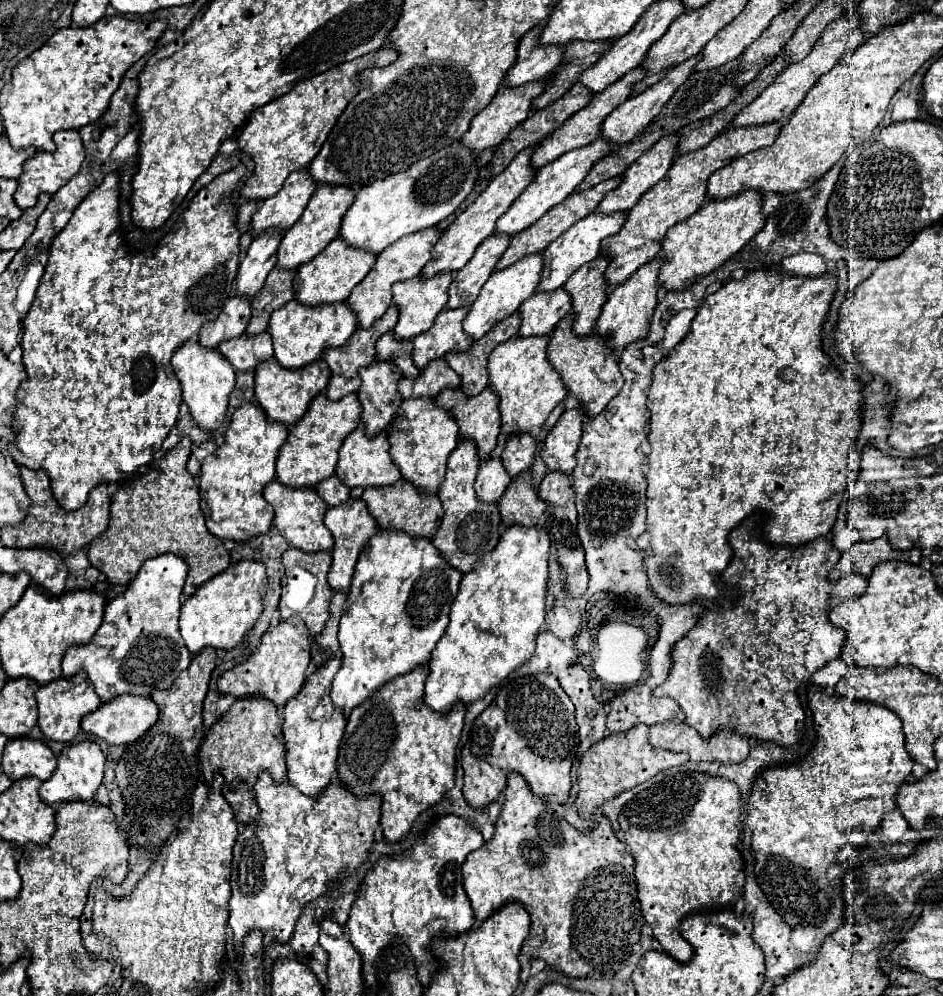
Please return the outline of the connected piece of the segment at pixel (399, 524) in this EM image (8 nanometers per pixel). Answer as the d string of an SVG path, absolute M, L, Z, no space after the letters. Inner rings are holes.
M403 478L389 488L367 488L363 492L363 502L369 508L369 514L377 520L379 530L399 530L415 538L433 538L443 518L441 500L435 494L425 496L421 490L417 490Z

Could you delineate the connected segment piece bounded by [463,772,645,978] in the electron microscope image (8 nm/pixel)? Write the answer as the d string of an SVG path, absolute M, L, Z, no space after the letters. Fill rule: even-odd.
M515 772L509 774L507 790L503 794L505 802L495 822L493 840L471 852L463 864L463 888L469 896L475 920L483 922L505 904L519 902L531 918L531 934L523 944L525 956L541 958L557 972L571 978L587 978L593 972L597 978L611 972L633 954L633 946L639 942L641 928L645 926L637 900L637 880L633 874L635 860L627 852L627 846L615 838L607 818L601 818L597 828L589 834L575 830L563 816L559 816L559 808L555 804L535 798L527 782Z

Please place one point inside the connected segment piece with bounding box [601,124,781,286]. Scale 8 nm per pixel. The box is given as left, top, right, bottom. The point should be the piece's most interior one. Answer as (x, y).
(681, 193)

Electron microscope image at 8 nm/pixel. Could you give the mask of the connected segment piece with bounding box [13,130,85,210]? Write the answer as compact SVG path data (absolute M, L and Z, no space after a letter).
M63 130L63 132L55 132L53 136L53 142L57 146L57 150L53 154L49 152L37 152L31 160L25 162L23 166L23 174L19 176L19 188L15 192L15 204L21 208L21 210L27 210L31 206L37 204L37 196L41 192L45 194L55 194L63 184L67 184L69 178L73 178L83 160L85 160L85 146L83 146L83 140L79 136L77 130Z

